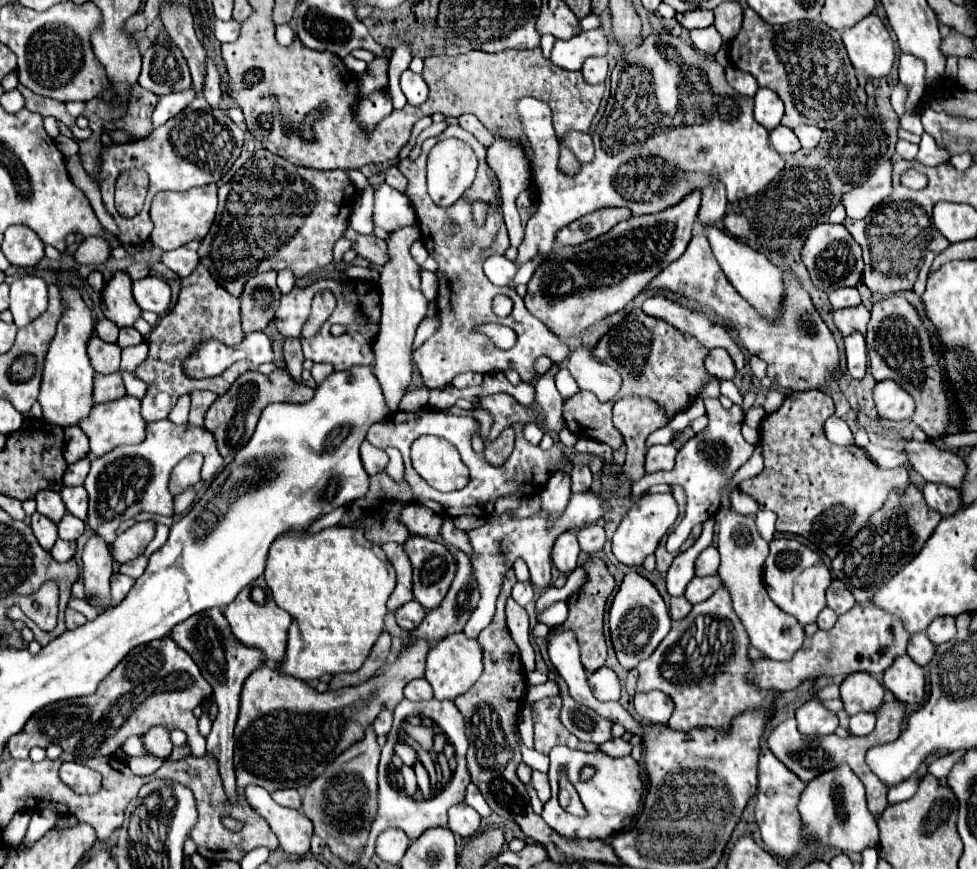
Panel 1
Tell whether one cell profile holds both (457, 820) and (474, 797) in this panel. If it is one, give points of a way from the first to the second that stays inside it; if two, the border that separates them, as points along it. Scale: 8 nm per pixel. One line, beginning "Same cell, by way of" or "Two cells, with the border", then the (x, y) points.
Two cells, with the border (465, 800), (466, 803), (469, 803), (474, 809), (476, 809), (476, 811), (478, 811), (482, 819)

